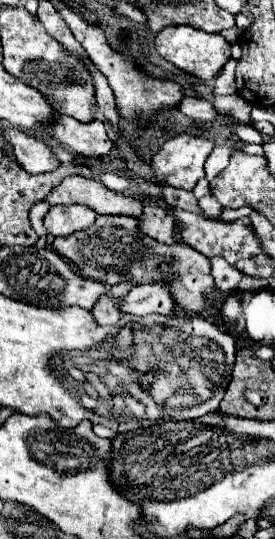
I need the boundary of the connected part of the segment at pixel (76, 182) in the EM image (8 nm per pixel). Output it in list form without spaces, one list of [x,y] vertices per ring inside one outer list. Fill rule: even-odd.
[[[66,176],[48,196],[48,204],[84,204],[98,214],[122,214],[138,218],[142,204],[134,198],[108,190],[102,182],[84,176]]]

